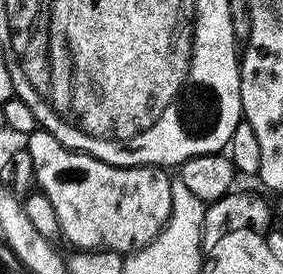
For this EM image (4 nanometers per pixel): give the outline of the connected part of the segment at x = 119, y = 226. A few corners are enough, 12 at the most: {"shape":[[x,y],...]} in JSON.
{"shape":[[39,128],[35,185],[76,250],[127,256],[172,207],[163,169],[111,166]]}

